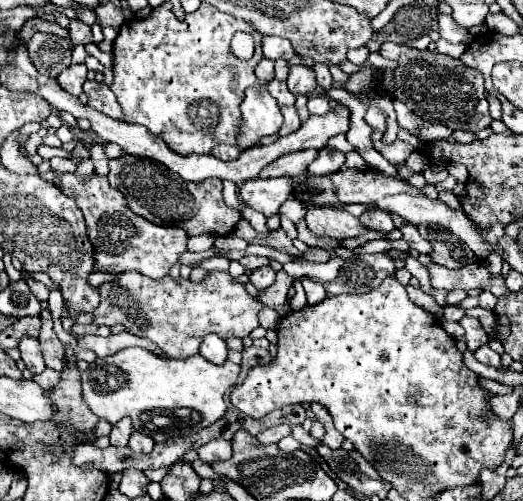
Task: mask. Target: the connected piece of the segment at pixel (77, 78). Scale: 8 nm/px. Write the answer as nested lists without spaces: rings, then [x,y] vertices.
[[[84,63],[70,65],[56,79],[58,79],[58,83],[60,83],[60,87],[64,91],[68,91],[68,93],[72,93],[72,95],[78,97],[82,93],[82,85],[86,81],[86,65]]]

